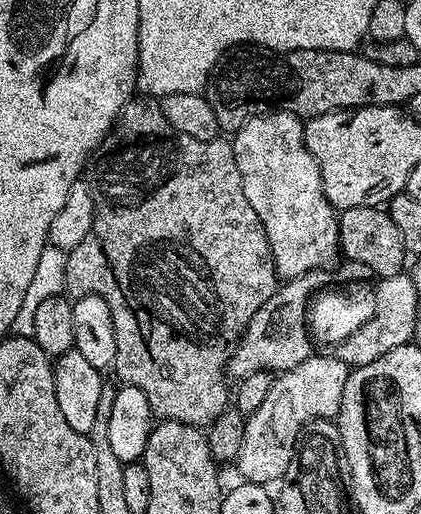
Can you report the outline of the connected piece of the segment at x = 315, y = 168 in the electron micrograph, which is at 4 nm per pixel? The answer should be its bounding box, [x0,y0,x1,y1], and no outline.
[231,109,341,281]

